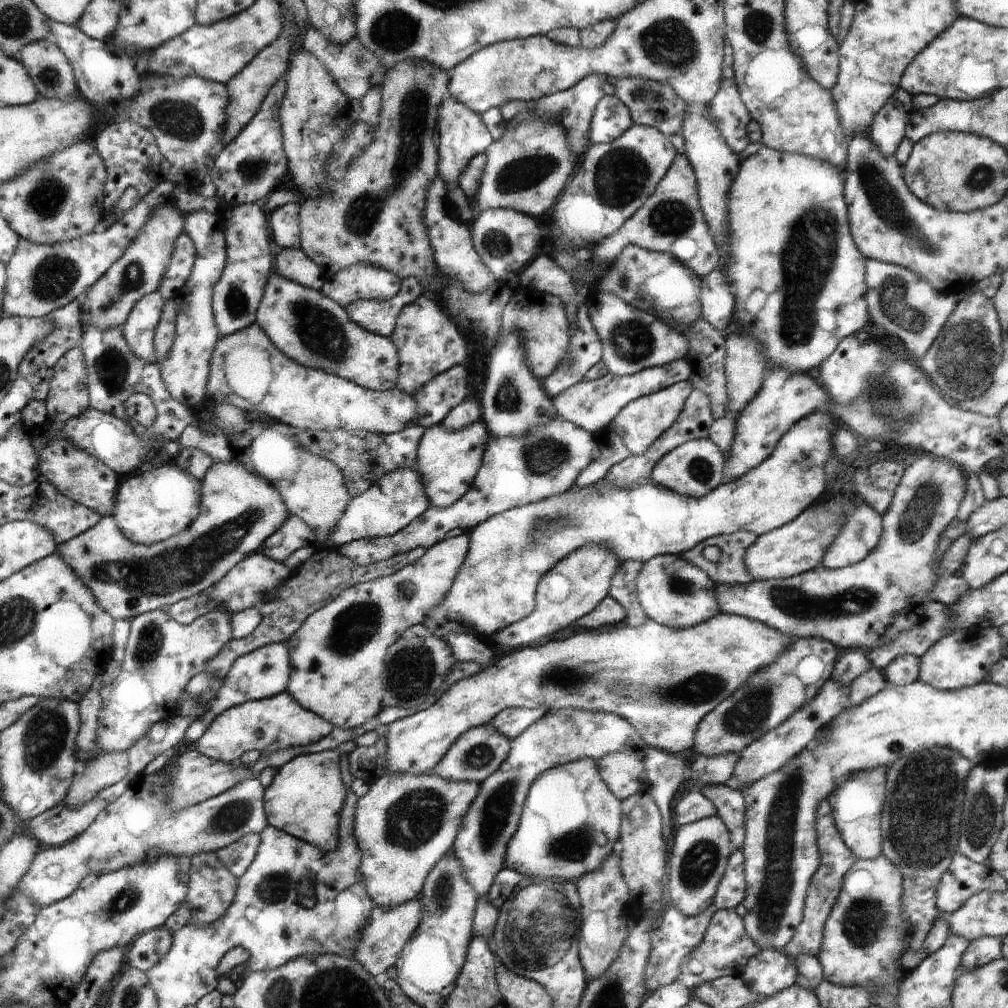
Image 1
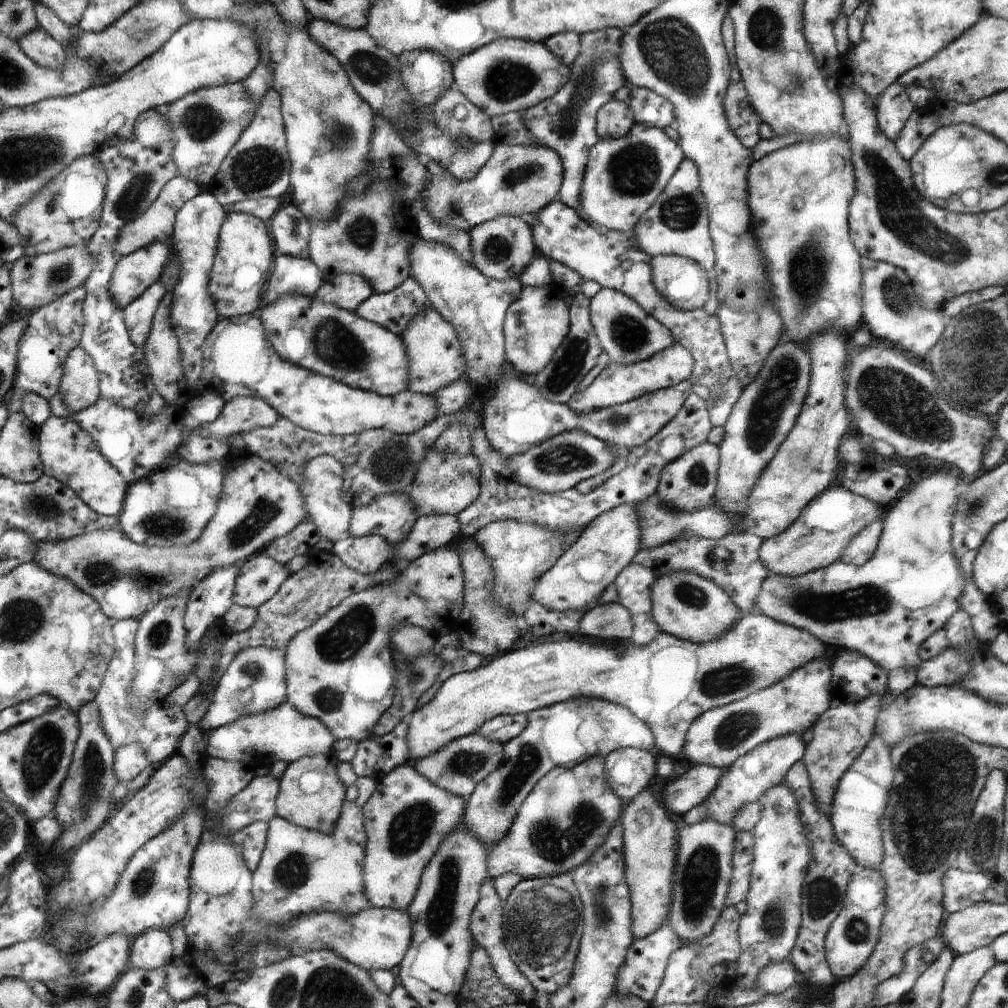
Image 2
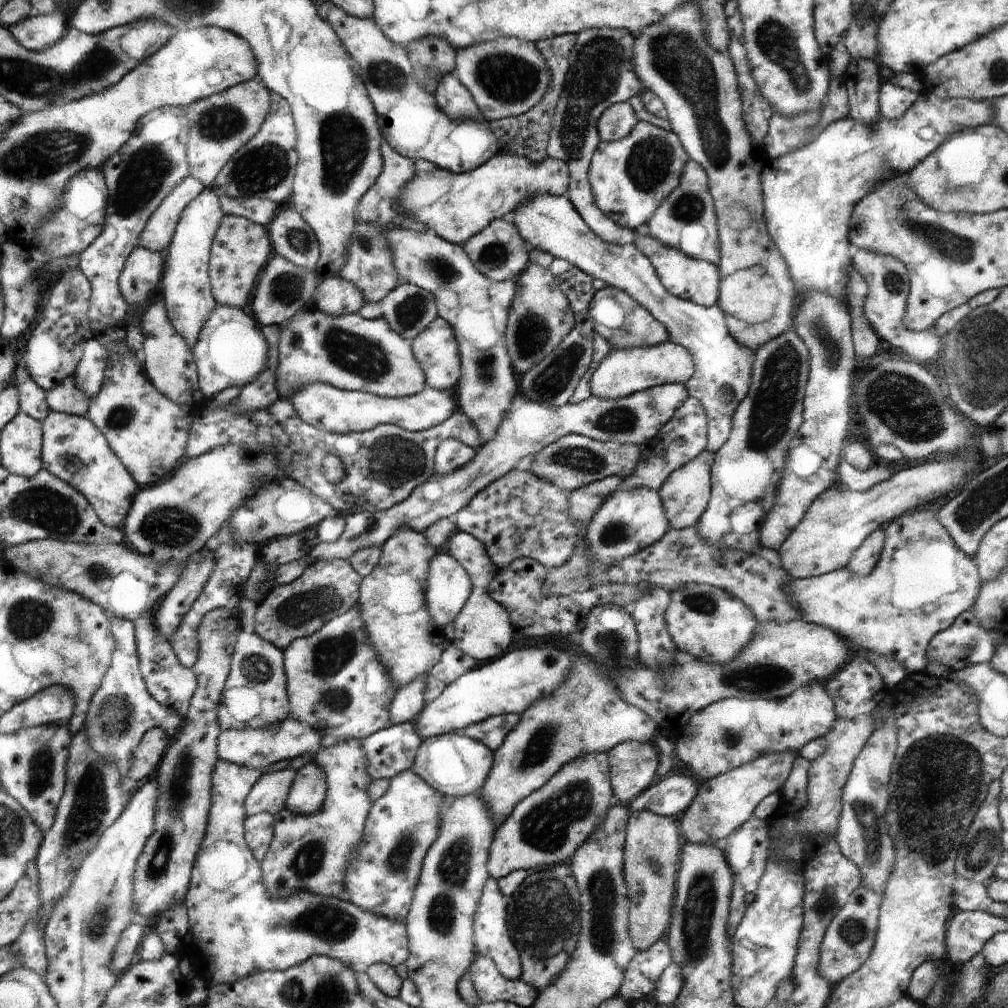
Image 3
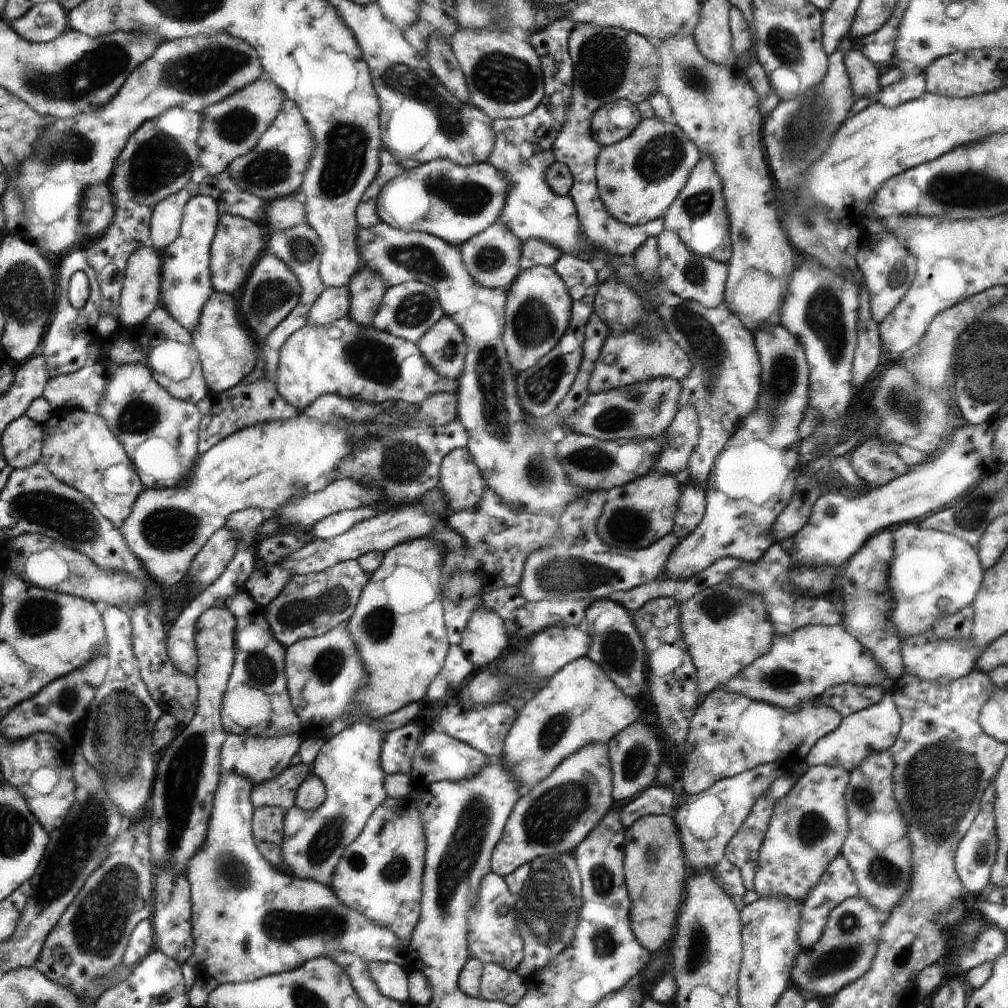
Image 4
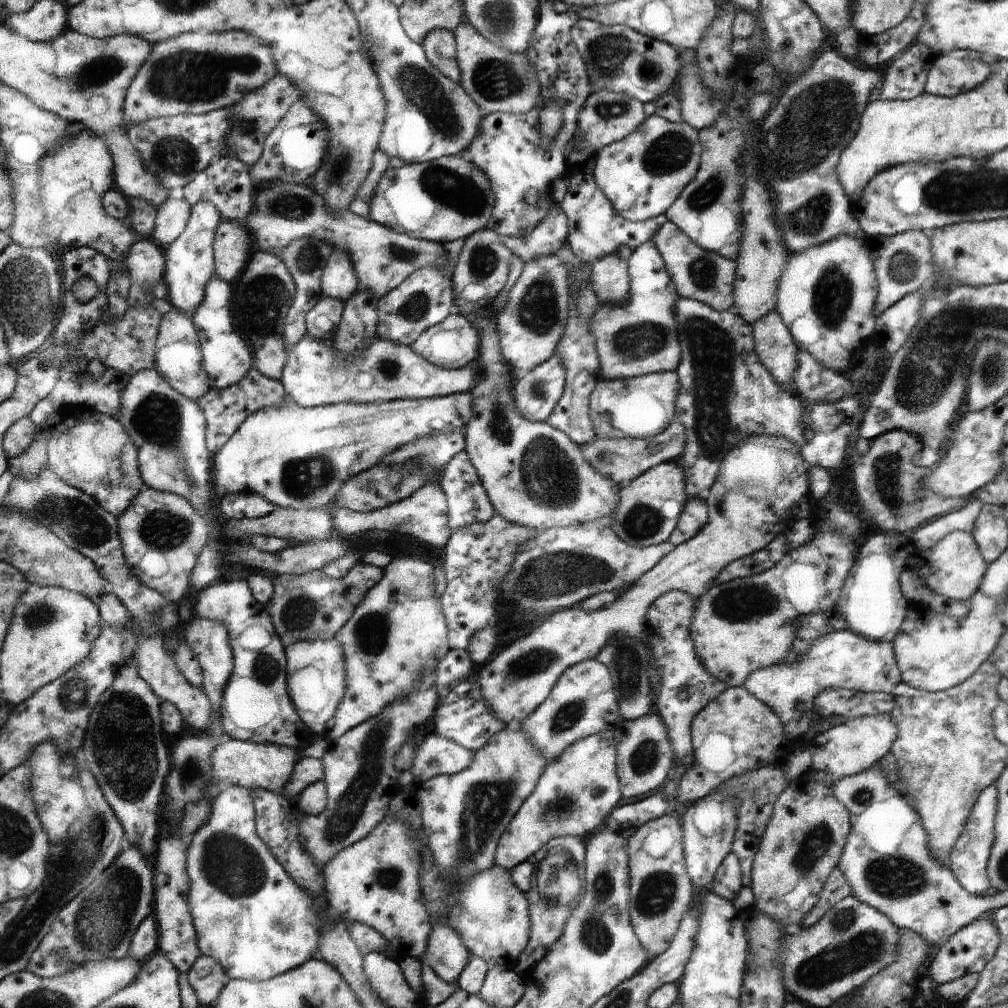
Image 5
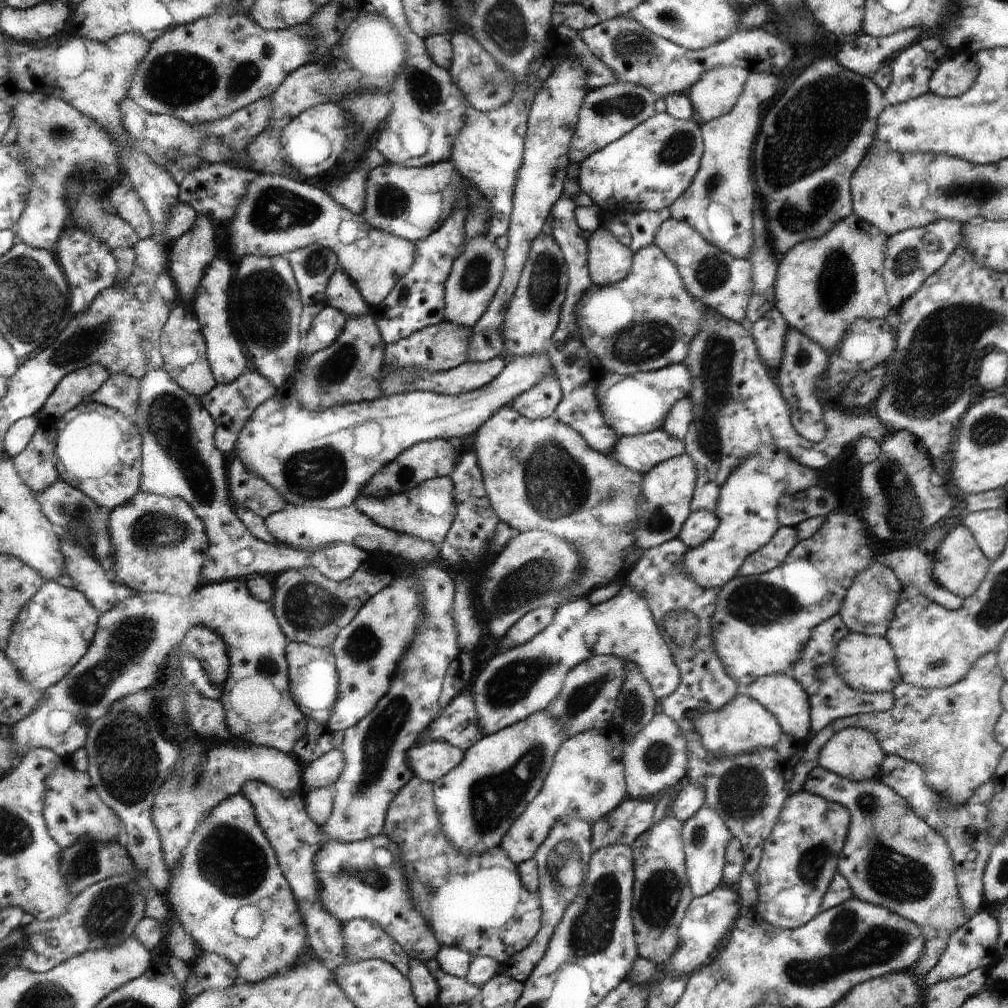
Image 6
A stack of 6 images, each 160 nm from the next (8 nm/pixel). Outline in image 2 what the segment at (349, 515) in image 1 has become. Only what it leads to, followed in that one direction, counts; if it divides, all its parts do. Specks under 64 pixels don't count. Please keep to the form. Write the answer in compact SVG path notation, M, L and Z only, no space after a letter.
M408 492L384 495L368 506L352 508L348 536L380 535L391 544L399 543L410 534L418 518Z

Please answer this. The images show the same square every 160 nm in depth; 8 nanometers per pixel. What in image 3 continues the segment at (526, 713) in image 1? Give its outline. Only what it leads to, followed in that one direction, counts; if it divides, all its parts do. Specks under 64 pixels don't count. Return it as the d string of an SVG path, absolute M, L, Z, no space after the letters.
M514 713L491 716L483 721L465 726L459 734L483 742L488 750L494 752L503 745L508 733L519 724L519 720L520 715Z

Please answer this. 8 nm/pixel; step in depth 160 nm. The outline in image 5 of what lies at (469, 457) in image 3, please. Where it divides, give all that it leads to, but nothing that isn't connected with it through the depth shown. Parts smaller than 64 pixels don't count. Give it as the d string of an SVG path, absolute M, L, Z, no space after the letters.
M465 450L458 452L446 464L440 473L438 482L441 484L444 494L447 496L447 509L450 511L451 534L458 530L464 530L476 522L487 522L494 516L494 506L488 499L488 494L480 482L480 478L471 464Z

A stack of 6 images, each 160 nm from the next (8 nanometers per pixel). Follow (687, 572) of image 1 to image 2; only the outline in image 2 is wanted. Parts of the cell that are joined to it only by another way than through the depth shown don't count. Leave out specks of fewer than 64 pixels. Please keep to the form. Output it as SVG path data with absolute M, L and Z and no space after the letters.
M668 573L657 577L652 589L653 615L661 631L693 643L709 643L736 626L743 612L718 584L696 573Z

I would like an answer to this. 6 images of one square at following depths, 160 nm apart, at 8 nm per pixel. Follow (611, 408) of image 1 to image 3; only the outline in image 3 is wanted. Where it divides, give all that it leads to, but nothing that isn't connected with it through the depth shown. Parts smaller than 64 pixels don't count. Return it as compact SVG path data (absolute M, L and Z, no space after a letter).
M671 340L647 347L612 348L591 376L591 394L603 399L617 399L664 383L684 385L694 371L695 366L690 353Z

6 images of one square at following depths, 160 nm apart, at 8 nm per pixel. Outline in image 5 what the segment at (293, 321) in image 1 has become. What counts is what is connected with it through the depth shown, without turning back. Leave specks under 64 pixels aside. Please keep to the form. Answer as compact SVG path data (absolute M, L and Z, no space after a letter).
M306 334L290 348L279 382L292 402L302 408L312 408L336 403L378 404L470 393L476 386L476 374L470 365L456 370L433 366L420 354L415 354L411 345L379 337L360 354L344 358L332 348L332 340L318 341Z

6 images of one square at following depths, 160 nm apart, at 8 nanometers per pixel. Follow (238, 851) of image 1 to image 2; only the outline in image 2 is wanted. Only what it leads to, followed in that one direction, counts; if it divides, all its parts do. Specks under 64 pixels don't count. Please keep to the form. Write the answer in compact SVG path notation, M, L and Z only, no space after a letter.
M256 821L232 834L233 845L236 845L245 858L250 870L258 868L262 854L266 850L269 824Z

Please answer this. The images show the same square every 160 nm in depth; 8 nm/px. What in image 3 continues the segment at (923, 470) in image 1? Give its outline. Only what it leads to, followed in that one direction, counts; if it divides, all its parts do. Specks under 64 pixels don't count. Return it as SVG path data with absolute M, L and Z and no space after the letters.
M936 505L924 506L884 526L886 546L876 570L868 576L860 576L844 567L819 577L791 580L790 588L786 590L787 593L790 590L801 618L842 634L842 638L846 638L855 650L864 648L866 652L878 651L890 655L900 661L908 673L926 670L930 642L936 634L952 626L963 613L973 609L982 589L978 564L956 546L947 527L935 515L936 508Z

